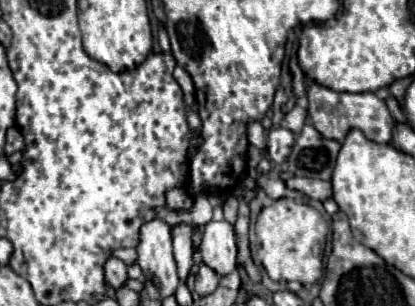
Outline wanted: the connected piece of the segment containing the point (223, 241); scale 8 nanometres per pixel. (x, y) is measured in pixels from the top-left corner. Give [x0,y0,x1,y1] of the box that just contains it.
[202,222,236,276]

